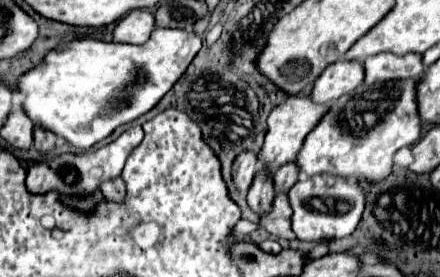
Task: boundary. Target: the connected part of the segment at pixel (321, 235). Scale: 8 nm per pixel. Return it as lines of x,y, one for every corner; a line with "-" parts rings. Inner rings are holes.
318,174
318,176
310,176
308,180
298,180
288,192
288,198
294,210
292,230
296,238
306,242
350,236
356,230
366,204
366,192
358,182
350,182
346,178
332,174
-
322,176
330,176
330,180

